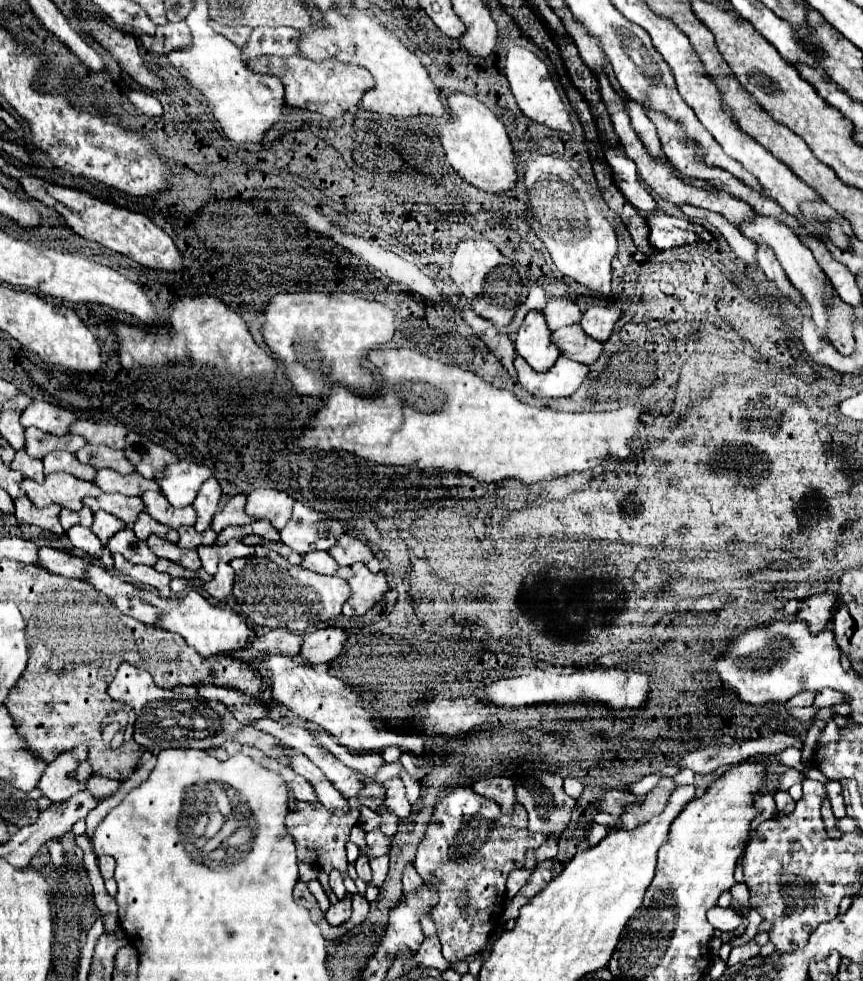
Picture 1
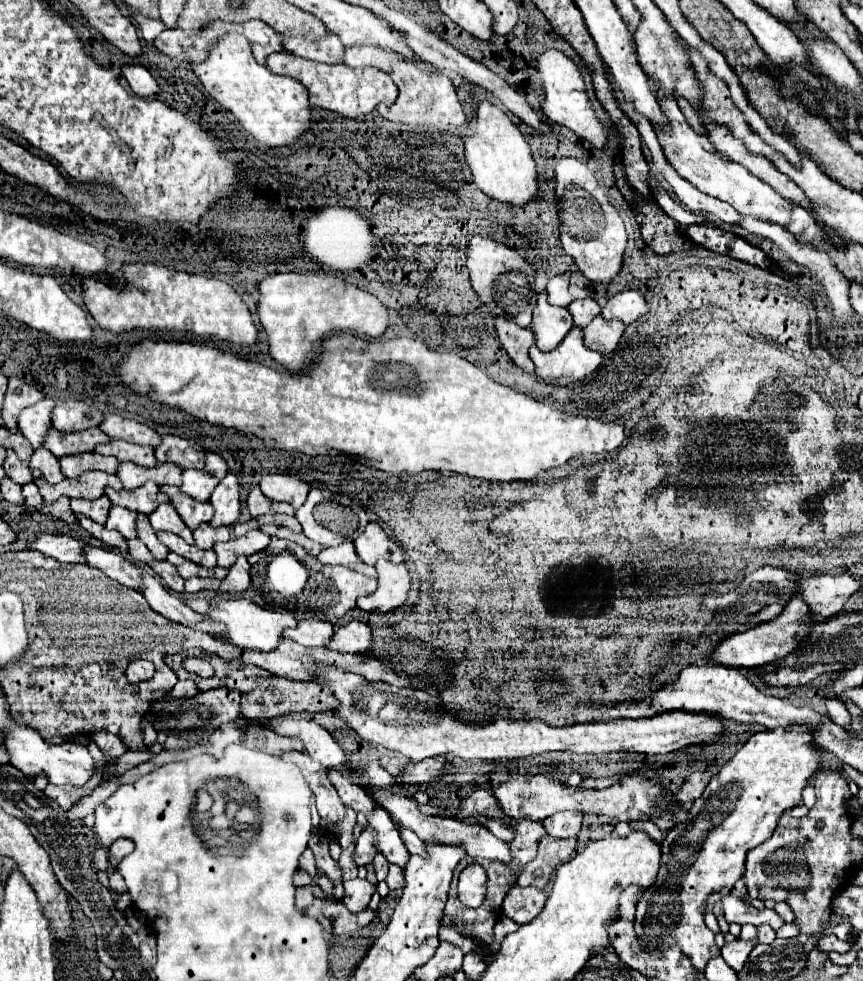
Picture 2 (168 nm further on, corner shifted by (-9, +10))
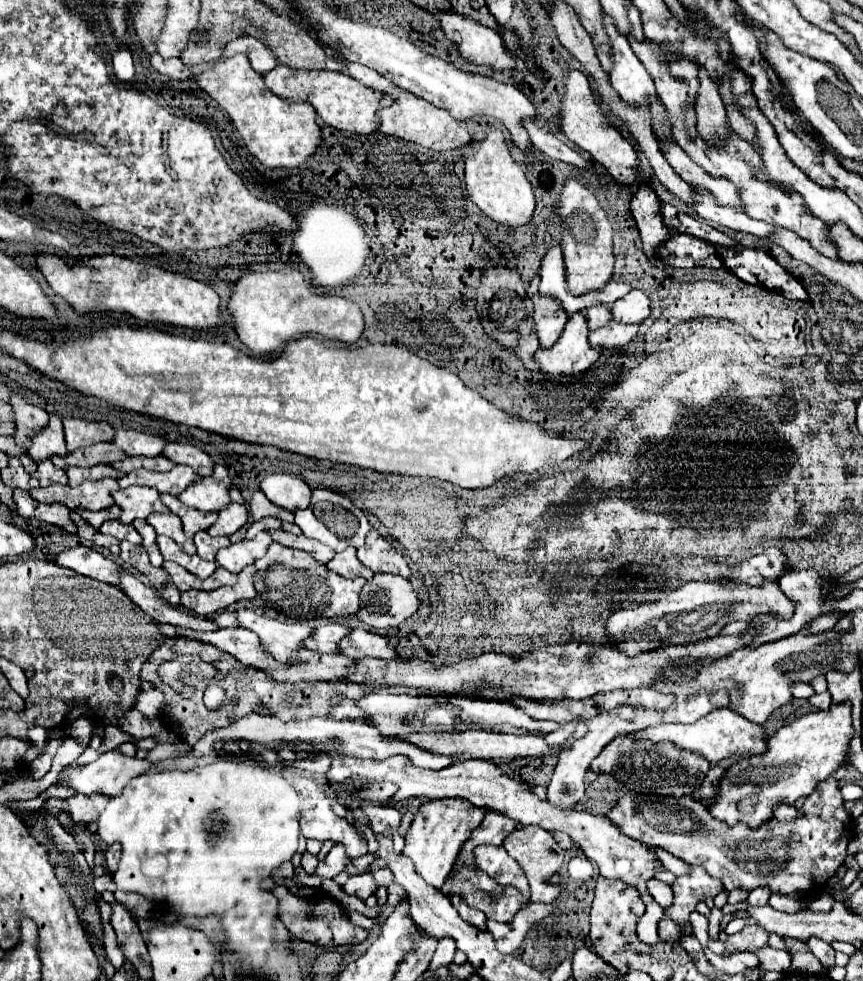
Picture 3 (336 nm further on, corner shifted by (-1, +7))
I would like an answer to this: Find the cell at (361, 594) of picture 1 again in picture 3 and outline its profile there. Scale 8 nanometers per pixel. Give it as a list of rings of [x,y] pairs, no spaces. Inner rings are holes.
[[[377,572],[361,590],[361,604],[357,618],[371,628],[399,626],[419,608],[419,598],[399,574]]]

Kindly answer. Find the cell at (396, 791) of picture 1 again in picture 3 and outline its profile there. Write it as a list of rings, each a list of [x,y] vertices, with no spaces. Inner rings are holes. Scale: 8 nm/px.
[[[523,826],[519,830],[513,830],[505,842],[503,842],[503,848],[509,852],[511,858],[515,858],[519,862],[519,866],[525,870],[525,876],[529,880],[529,886],[531,886],[531,902],[543,902],[543,904],[549,904],[553,902],[557,896],[559,896],[559,886],[551,884],[551,876],[561,870],[561,864],[563,864],[563,858],[565,858],[565,850],[553,840],[551,832],[543,830],[543,828],[537,828],[537,826]]]

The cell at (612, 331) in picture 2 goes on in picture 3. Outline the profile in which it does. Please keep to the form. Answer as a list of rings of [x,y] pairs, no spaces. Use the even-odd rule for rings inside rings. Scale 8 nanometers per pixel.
[[[611,320],[611,324],[589,332],[589,344],[595,348],[621,348],[637,334],[637,324],[623,324]]]

